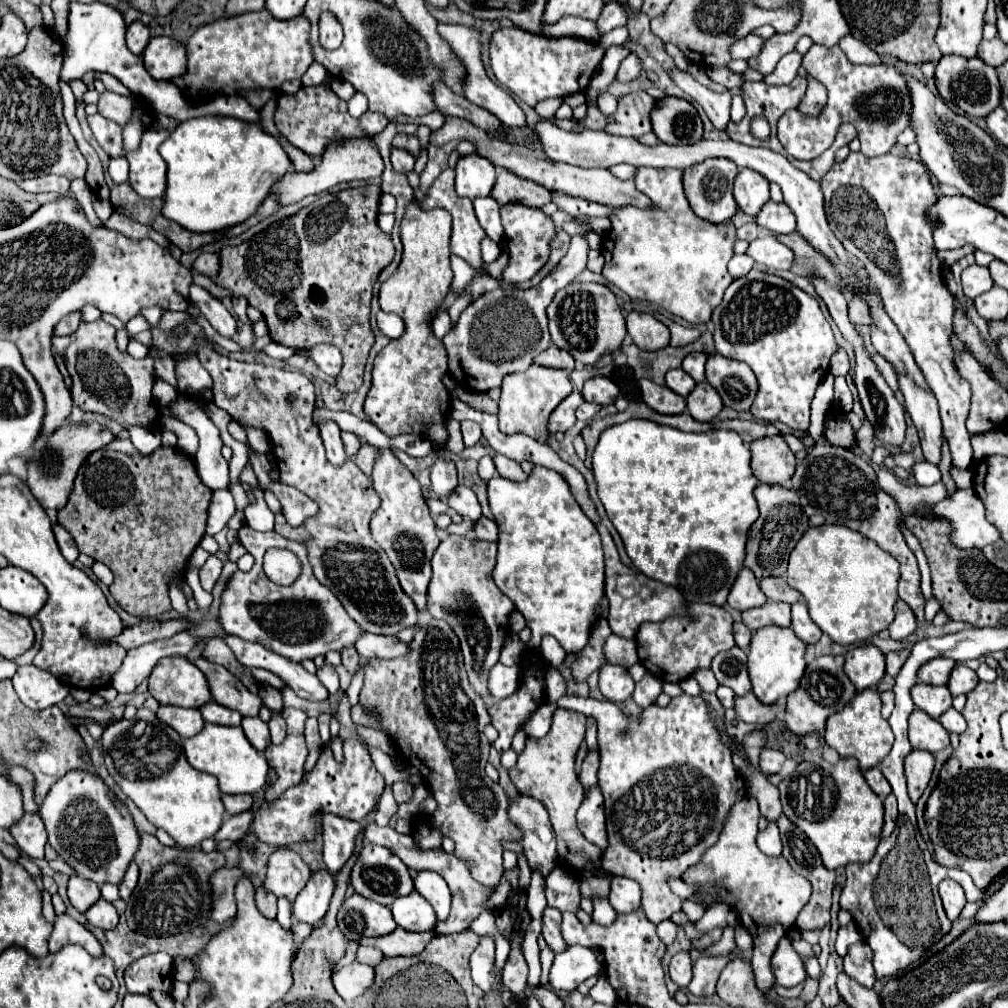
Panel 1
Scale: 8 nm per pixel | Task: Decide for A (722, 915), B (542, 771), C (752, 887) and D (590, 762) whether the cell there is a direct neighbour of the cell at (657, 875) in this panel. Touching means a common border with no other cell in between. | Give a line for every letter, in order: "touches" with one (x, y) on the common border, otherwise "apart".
A: apart
B: touches (573, 711)
C: touches (717, 837)
D: touches (598, 767)

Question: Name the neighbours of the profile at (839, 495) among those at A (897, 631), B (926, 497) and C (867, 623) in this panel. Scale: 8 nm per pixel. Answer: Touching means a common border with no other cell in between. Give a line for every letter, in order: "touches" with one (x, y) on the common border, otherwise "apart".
A: touches (909, 608)
B: touches (888, 495)
C: touches (865, 538)

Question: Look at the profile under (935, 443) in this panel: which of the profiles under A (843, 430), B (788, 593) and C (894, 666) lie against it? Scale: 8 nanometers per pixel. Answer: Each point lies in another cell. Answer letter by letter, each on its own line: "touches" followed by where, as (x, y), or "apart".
A: apart
B: apart
C: apart

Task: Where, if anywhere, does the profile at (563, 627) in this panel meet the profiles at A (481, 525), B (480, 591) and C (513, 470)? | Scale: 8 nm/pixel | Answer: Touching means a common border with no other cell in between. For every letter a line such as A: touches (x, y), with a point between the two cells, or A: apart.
A: touches (497, 529)
B: touches (494, 580)
C: touches (508, 479)

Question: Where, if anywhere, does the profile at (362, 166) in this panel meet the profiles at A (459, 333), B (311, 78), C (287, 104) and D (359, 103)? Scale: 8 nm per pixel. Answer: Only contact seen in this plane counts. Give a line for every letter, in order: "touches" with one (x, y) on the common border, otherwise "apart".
A: apart
B: apart
C: touches (340, 140)
D: apart

